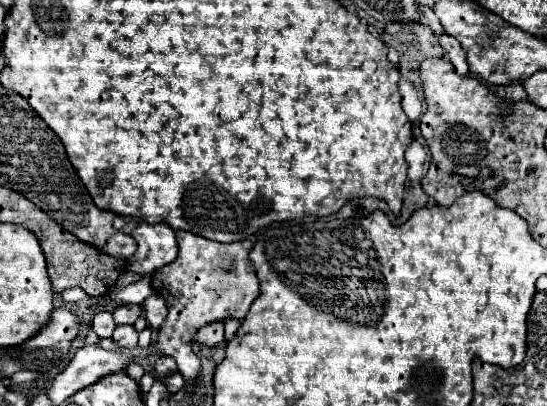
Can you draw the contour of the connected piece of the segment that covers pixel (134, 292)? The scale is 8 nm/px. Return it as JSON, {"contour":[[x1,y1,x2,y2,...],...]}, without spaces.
{"contour":[[144,276,140,282,136,284,130,284,126,288,114,288,110,292,110,300,116,302,116,306,122,306,122,304,142,304,146,300,146,296,152,294,152,288,150,288,150,278]]}

